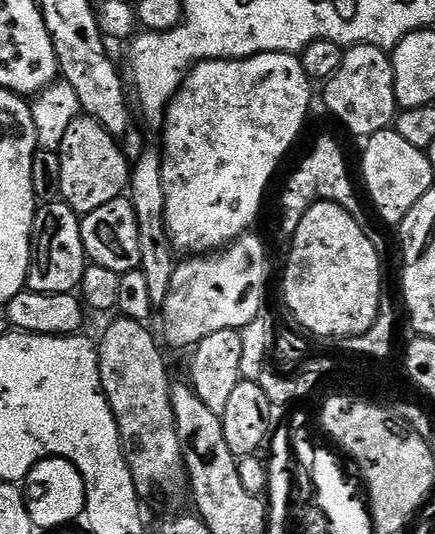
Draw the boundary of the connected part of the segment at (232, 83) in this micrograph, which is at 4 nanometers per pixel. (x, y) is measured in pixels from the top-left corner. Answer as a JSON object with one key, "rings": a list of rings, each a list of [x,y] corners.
{"rings":[[[257,52],[242,60],[201,60],[185,73],[182,87],[166,107],[160,145],[167,234],[179,253],[209,254],[234,243],[249,229],[246,227],[257,218],[278,163],[306,124],[310,88],[312,81],[293,52]]]}

